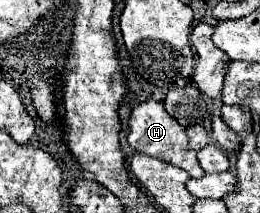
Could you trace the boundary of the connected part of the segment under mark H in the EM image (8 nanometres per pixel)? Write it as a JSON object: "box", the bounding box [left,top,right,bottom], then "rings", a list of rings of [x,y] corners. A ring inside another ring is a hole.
{"box":[129,101,205,177],"rings":[[[143,101],[137,107],[133,107],[129,117],[129,145],[133,151],[157,157],[161,161],[167,161],[175,167],[185,169],[191,177],[203,177],[205,171],[199,167],[199,161],[195,157],[195,151],[189,147],[189,139],[185,135],[185,127],[181,127],[163,107],[159,101]]]}

